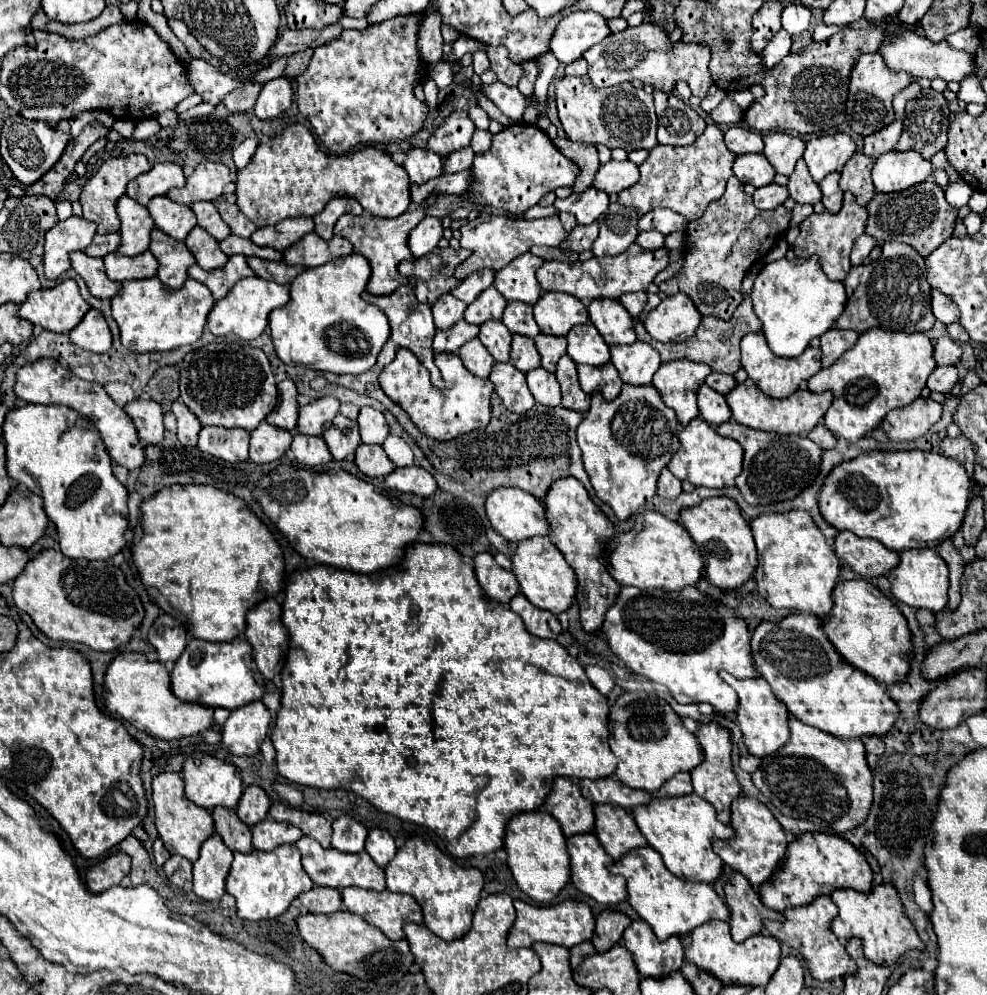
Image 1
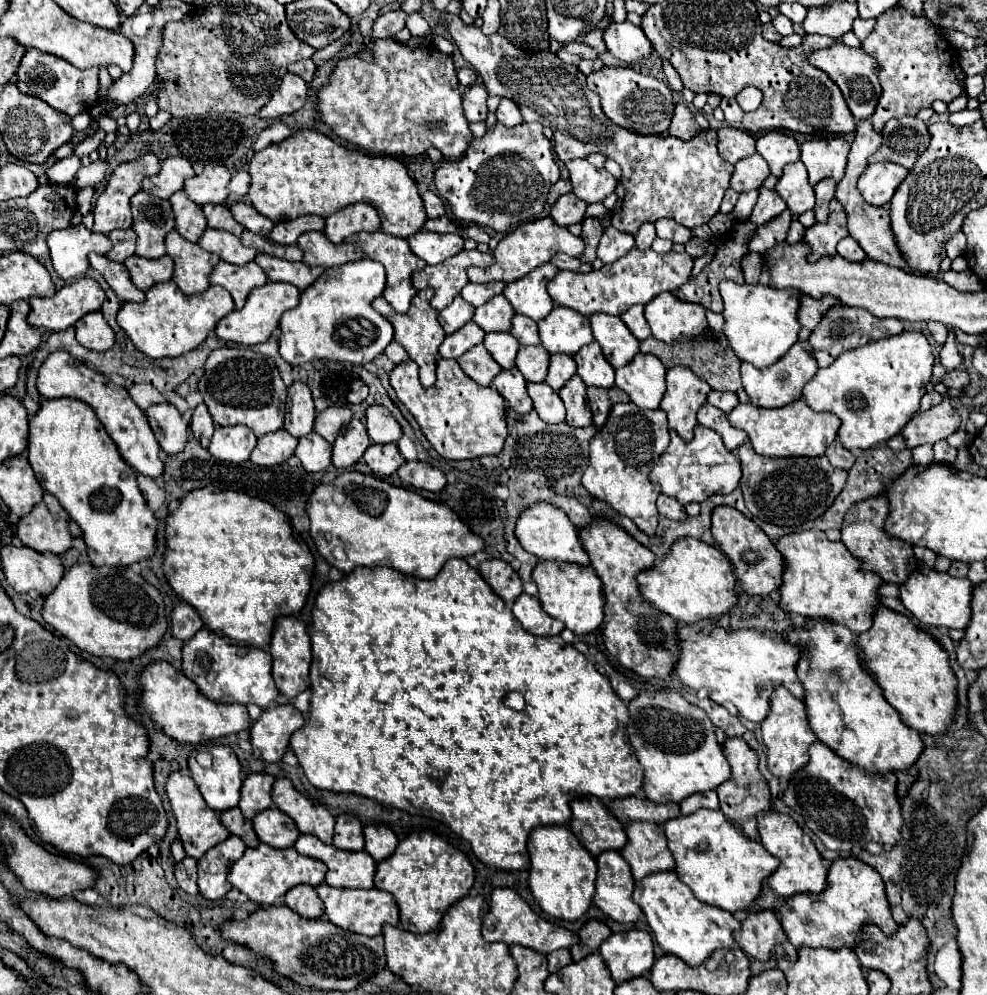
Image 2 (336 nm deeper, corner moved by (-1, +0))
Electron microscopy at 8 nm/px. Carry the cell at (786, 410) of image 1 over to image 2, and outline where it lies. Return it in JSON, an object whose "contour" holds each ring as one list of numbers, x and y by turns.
{"contour":[[803,398,783,408,757,408,755,404,737,404,729,412,729,422,735,428,747,432,757,454,771,458,785,456,823,456,825,448,835,440,839,430,839,418,831,412,815,412,803,402]]}

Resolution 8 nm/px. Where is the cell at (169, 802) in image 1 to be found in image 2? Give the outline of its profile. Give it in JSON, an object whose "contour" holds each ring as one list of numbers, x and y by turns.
{"contour":[[173,772,167,778,165,790,167,790,167,796,171,800,175,820,177,820,179,840,181,840,187,856,201,858,209,848,217,846,219,842,223,842,229,836,229,830,221,824,217,814,207,806,207,802,203,802,203,796,199,794,199,788,197,788,197,784,195,784,195,780,191,776,181,774,181,772]]}

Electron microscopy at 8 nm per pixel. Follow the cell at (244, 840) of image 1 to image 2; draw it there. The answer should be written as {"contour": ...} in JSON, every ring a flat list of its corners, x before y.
{"contour":[[239,808,225,810,225,812,221,812,219,818,221,818,221,822,225,824,225,828,227,828,231,834,239,836,249,848,259,846,259,838,257,838,257,834,255,834,255,830,253,830,251,820,243,818,243,814,241,814]]}

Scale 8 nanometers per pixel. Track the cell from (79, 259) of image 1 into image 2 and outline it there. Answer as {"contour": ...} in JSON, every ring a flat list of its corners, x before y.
{"contour":[[95,252,89,254,89,264,91,264,91,268,95,268,107,280,107,284,113,288,113,292,123,302,127,302,127,300,129,302,143,302,145,294,131,284,131,278,129,278,125,264,113,262,107,256,101,256,101,254,95,254]]}

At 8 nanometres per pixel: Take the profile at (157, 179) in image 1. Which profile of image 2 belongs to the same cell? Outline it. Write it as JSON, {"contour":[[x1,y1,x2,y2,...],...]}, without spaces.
{"contour":[[167,158,163,160,159,174,143,180,143,190,157,198,169,198,173,192,183,190,183,180,193,174,195,172,185,158]]}

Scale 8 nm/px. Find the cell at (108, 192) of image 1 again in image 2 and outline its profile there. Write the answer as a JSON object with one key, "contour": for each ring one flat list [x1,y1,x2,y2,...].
{"contour":[[143,154,137,160,131,162,123,162,121,166,115,168,115,172,111,174,103,194,97,198,93,214,95,214,95,224,93,224,93,232,97,234,109,234,113,230,125,230,131,228,131,210,129,210,129,200,133,194,137,194,141,190,141,180,145,176,153,176,159,172,159,158,155,154]]}

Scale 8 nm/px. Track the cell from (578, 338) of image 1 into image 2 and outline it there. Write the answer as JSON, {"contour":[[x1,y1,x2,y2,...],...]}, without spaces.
{"contour":[[597,342,583,346,573,360,577,362,577,374,583,378,587,386,611,388,615,386,615,370,603,356,603,350]]}

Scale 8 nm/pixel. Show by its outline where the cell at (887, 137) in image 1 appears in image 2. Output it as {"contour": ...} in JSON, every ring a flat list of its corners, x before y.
{"contour":[[891,8,877,18,875,30,861,42,861,46,881,66,879,82,883,94,875,114,871,116,875,132,881,132,891,118,901,118,905,114,915,116,921,108,931,106,935,100,951,102,955,96,965,92,965,72,959,66,957,50,935,32,933,24,925,16]]}

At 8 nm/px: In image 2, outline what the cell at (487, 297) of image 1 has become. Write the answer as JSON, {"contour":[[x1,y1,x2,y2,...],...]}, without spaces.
{"contour":[[495,296,491,302,475,308,473,320,485,330,485,332,509,332,511,328,511,318,515,310,509,304,505,296]]}

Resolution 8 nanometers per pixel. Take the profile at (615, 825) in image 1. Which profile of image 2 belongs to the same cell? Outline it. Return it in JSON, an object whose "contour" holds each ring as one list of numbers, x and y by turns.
{"contour":[[631,822,625,826,629,842,619,850,631,866,633,878,641,880,647,874,673,870,675,860,667,848,667,838,661,826,651,822]]}

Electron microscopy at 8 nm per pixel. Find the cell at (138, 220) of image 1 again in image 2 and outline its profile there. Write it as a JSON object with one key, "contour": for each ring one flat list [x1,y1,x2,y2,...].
{"contour":[[147,192,131,198,133,230,137,234,137,256,159,258,165,254,165,234,173,230,175,218,169,200,159,200]]}

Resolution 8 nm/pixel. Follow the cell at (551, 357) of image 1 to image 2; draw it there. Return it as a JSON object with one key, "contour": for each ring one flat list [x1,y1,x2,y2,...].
{"contour":[[553,354,551,362,549,362,549,374,547,374,545,382,553,390,559,390,573,374,575,374,575,360,567,354]]}

